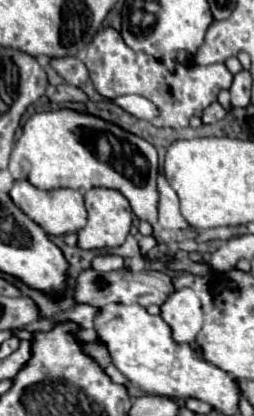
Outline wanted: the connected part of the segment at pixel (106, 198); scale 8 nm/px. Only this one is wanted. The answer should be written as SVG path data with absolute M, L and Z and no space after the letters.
M92 188L84 192L84 202L88 210L88 224L78 232L78 246L82 250L122 246L132 226L128 200L116 190Z

